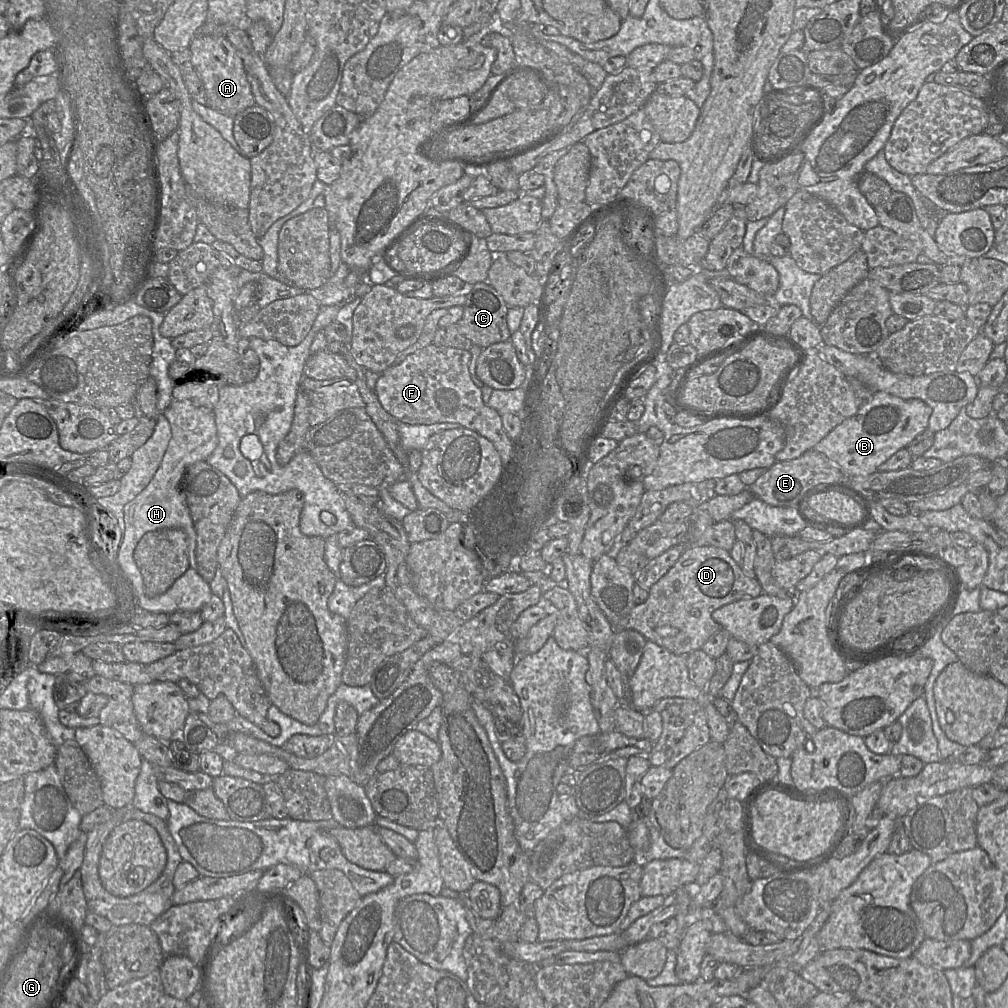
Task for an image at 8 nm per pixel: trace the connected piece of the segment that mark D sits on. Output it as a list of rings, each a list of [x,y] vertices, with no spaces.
[[[686,546],[677,562],[649,588],[646,601],[633,607],[627,629],[637,631],[646,641],[676,655],[686,656],[700,650],[712,635],[721,630],[721,626],[712,619],[713,611],[738,600],[756,598],[761,593],[756,577],[747,577],[728,551],[713,546]]]

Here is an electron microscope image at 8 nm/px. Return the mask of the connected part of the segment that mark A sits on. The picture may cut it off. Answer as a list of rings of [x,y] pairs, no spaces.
[[[196,35],[189,46],[192,65],[204,84],[207,105],[214,110],[235,117],[248,107],[256,105],[243,61],[225,36]]]

